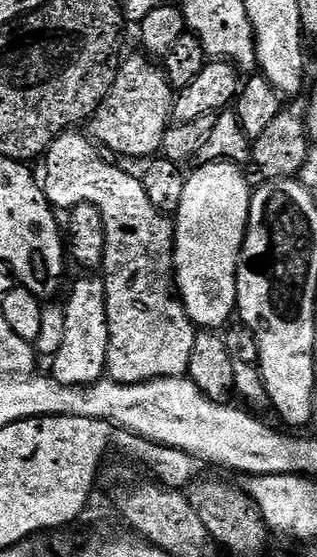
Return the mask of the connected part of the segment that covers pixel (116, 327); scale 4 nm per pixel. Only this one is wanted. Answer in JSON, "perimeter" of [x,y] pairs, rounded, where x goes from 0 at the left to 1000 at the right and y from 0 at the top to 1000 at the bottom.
{"perimeter":[[[218,235],[180,246],[132,284],[132,338],[151,363],[180,377],[215,379],[240,368],[284,366],[315,375],[328,395],[331,454],[322,496],[334,515],[347,587],[338,675],[388,691],[432,691],[514,677],[577,677],[590,671],[599,645],[612,637],[612,609],[625,591],[593,569],[558,524],[546,488],[546,440],[555,425],[546,399],[533,384],[473,364],[461,336],[438,316],[391,311],[375,294],[350,296],[328,289],[331,276],[268,246],[252,235]]]}

